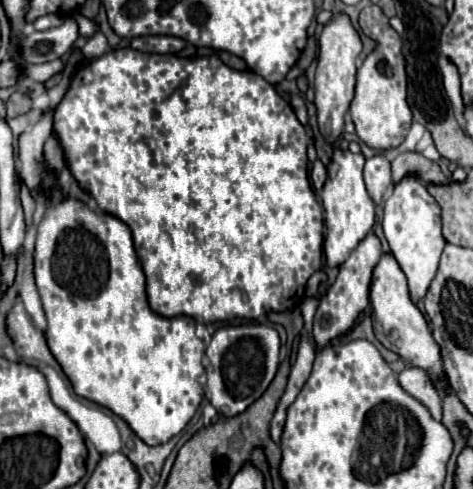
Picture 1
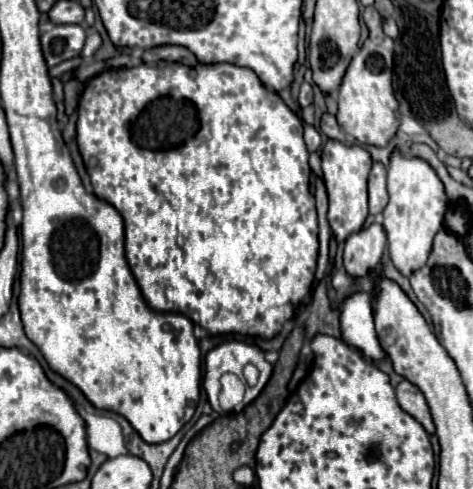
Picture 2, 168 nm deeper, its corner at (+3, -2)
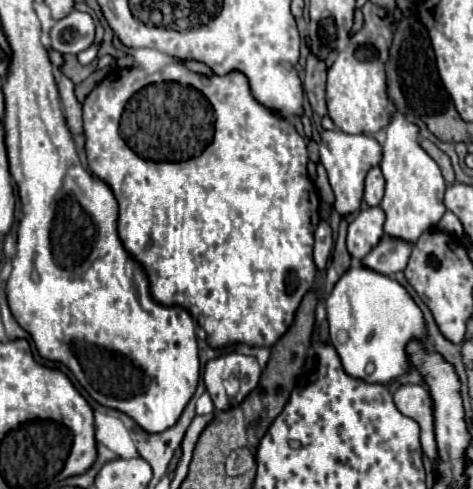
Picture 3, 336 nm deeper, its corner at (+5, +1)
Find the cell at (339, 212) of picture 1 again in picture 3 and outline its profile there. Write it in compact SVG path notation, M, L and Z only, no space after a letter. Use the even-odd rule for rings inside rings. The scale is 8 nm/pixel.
M324 130L322 132L322 142L320 142L320 162L328 172L332 190L336 194L336 210L346 216L352 214L360 208L362 202L362 194L364 194L364 178L366 172L374 166L378 166L378 162L382 160L382 146L378 144L378 140L374 136L368 134L346 134L342 130Z

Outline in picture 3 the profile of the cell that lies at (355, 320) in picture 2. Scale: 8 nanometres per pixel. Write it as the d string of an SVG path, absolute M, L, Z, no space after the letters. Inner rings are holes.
M352 264L326 296L330 344L342 360L342 368L352 378L360 378L370 384L388 384L390 380L410 372L414 364L406 352L410 340L428 342L426 320L420 306L408 294L408 290L390 276L378 274L362 264ZM346 334L346 340L344 336ZM368 364L374 364L374 372L366 372Z

